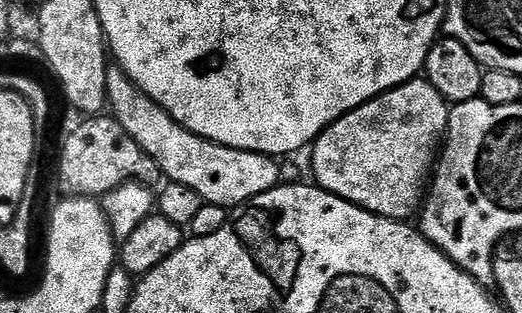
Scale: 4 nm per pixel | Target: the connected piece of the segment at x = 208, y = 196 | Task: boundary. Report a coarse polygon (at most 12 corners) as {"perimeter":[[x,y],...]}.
{"perimeter":[[117,66],[109,115],[166,180],[233,210],[277,188],[275,157],[180,126]]}

